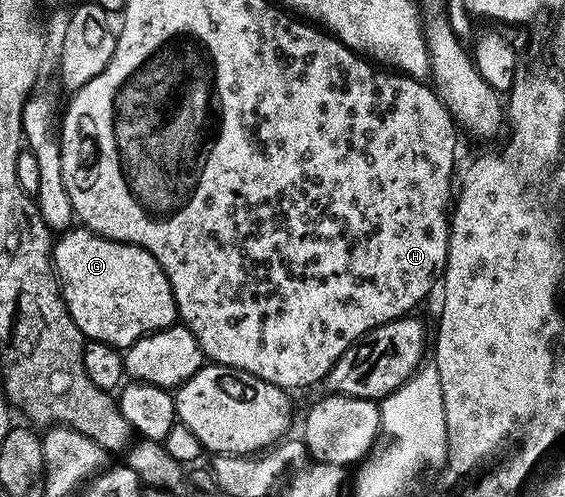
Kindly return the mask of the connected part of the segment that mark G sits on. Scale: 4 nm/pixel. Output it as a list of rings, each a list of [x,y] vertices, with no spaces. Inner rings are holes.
[[[71,227],[59,237],[62,238],[59,241],[57,238],[52,245],[54,272],[66,310],[72,315],[76,327],[80,327],[83,338],[103,341],[124,351],[140,338],[167,329],[178,321],[178,308],[174,302],[172,287],[168,283],[168,275],[164,275],[158,260],[146,249],[123,241],[110,241],[85,227]]]

